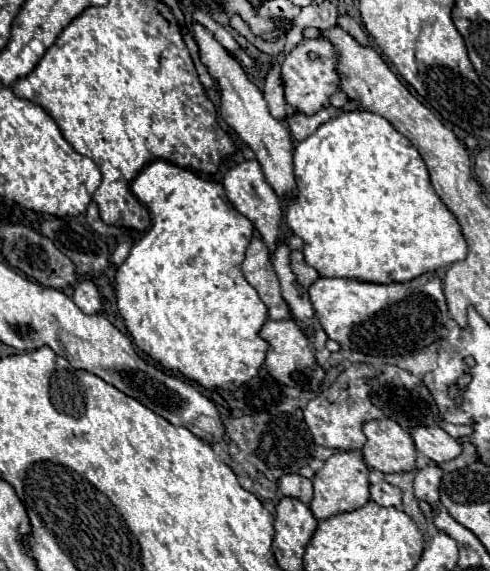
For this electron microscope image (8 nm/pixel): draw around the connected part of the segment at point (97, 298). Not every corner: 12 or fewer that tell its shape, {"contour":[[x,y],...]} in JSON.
{"contour":[[91,279],[73,289],[73,303],[87,315],[101,309],[101,295]]}

